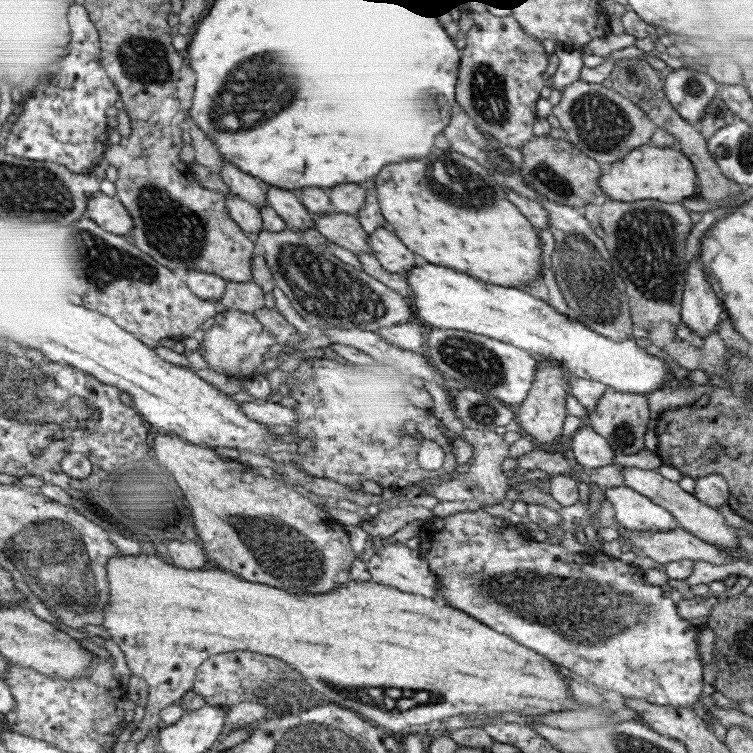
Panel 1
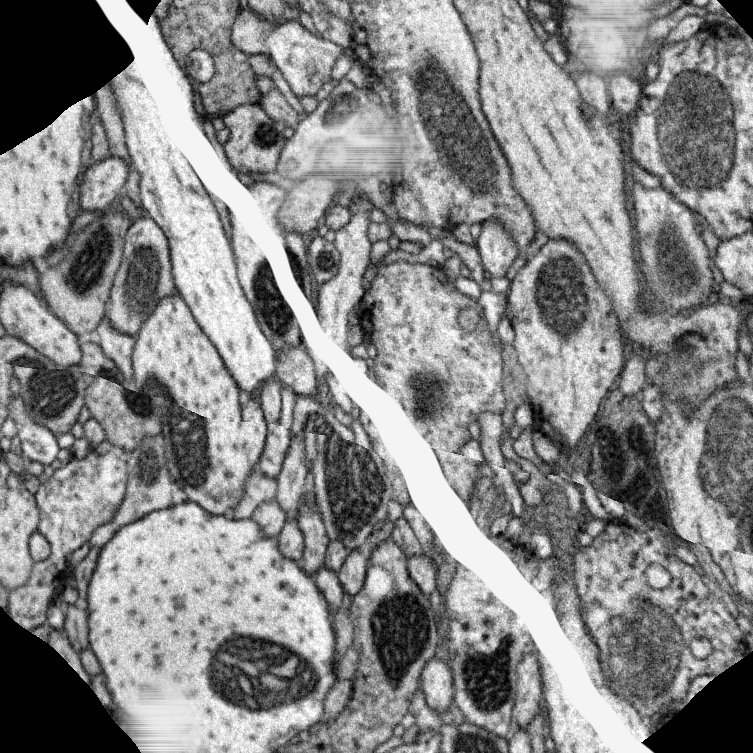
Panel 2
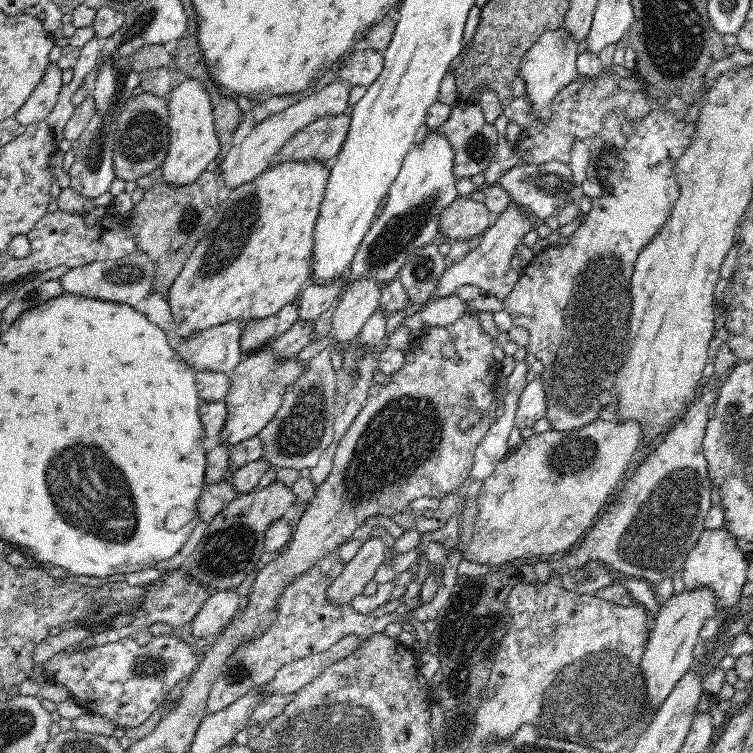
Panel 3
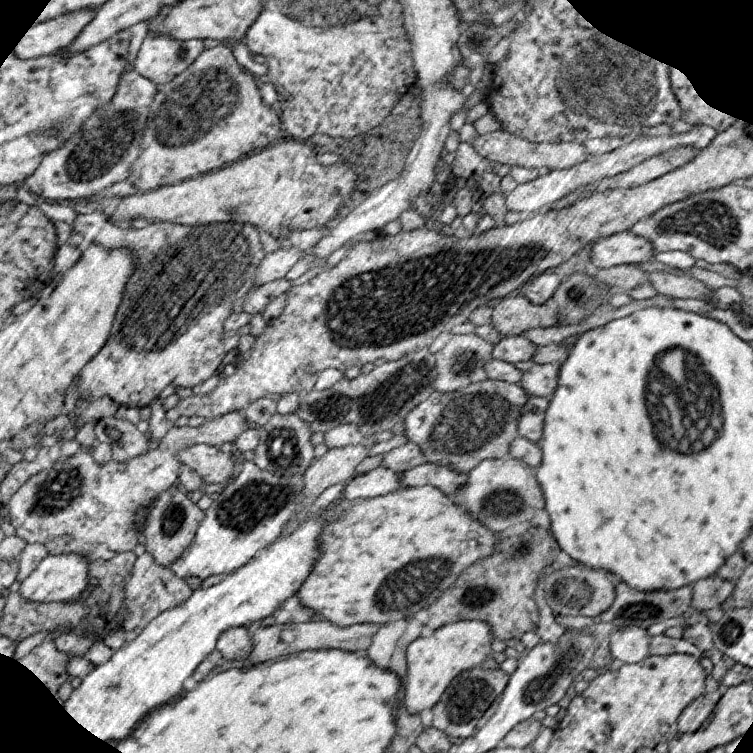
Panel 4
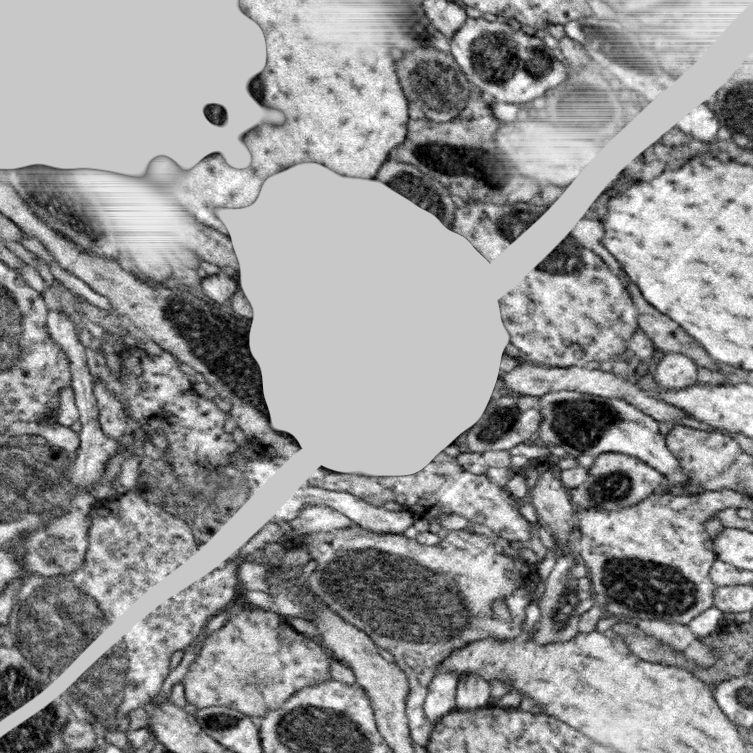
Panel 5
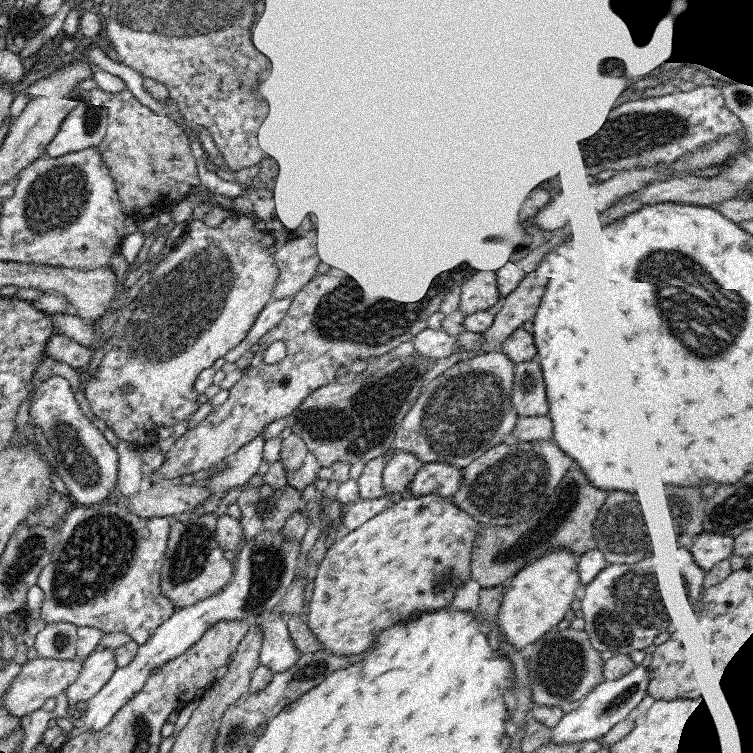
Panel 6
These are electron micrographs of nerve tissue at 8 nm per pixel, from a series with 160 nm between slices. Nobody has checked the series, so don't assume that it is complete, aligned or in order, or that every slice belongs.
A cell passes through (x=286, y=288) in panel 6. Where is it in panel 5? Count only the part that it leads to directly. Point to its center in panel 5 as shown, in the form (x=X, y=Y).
(x=311, y=519)

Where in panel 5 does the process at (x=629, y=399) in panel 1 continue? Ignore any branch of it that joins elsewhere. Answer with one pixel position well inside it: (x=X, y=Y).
(x=615, y=481)

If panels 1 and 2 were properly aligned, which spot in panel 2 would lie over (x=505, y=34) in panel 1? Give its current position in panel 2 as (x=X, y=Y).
(x=47, y=516)

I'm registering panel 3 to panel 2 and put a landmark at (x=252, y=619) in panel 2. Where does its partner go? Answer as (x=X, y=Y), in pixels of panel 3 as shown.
(x=123, y=443)

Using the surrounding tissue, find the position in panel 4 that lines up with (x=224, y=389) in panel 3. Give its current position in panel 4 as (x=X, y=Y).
(x=516, y=440)

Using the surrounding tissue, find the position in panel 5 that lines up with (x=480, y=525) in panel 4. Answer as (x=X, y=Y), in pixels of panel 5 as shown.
(x=438, y=203)

